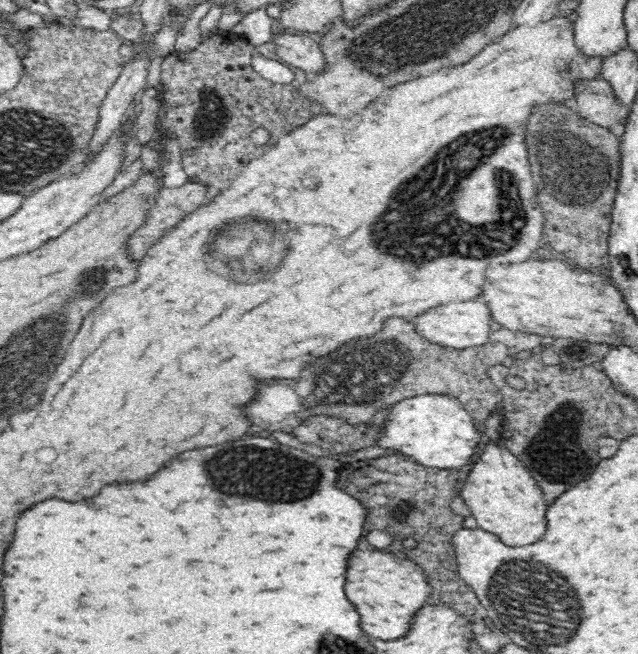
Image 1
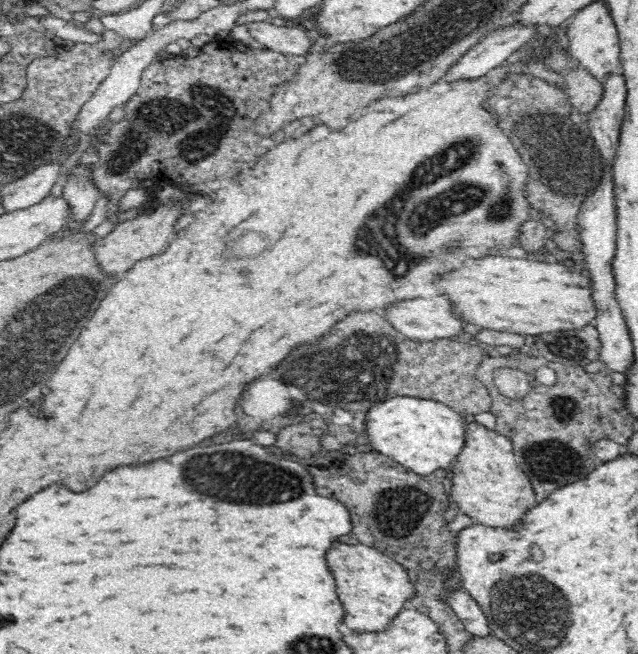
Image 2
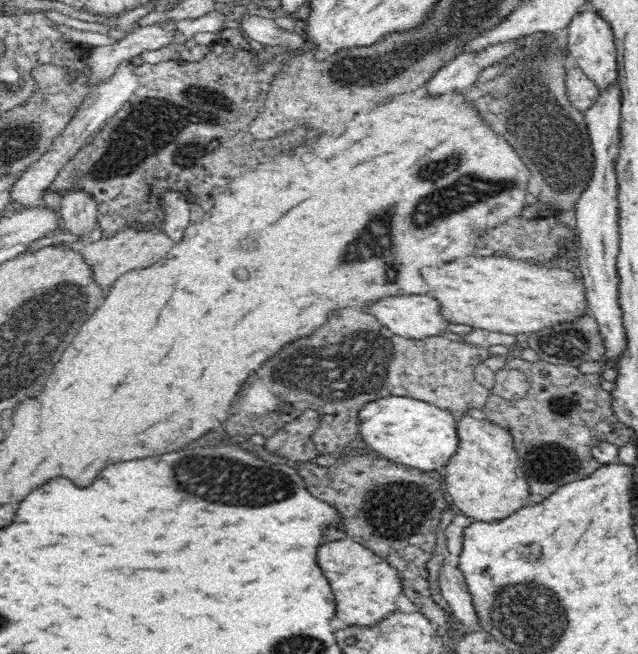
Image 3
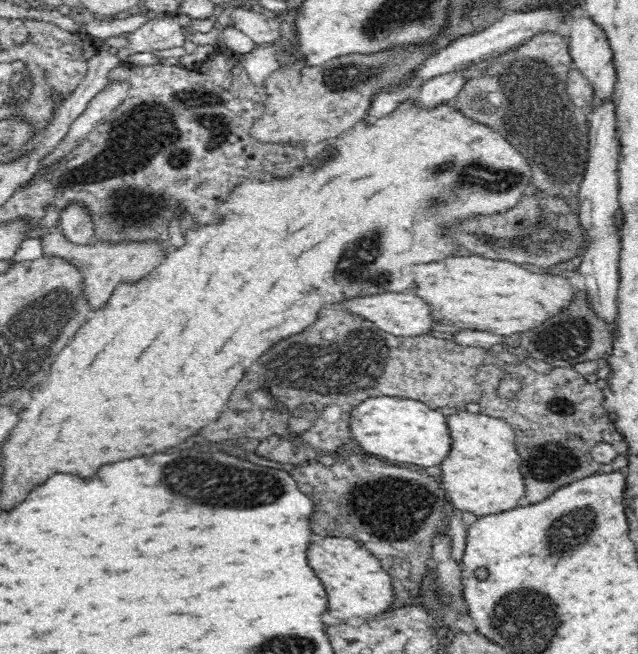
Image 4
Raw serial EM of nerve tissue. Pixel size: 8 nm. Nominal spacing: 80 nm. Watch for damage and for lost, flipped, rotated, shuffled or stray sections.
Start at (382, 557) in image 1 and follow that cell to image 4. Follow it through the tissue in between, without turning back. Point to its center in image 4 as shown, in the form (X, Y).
(359, 588)

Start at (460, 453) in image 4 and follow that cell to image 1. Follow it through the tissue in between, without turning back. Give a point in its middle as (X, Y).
(504, 498)

